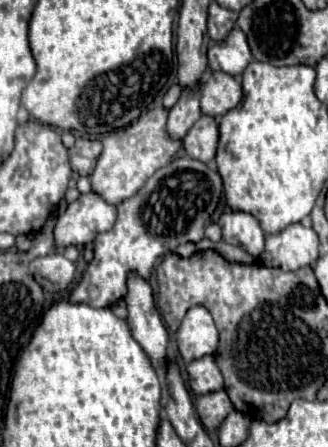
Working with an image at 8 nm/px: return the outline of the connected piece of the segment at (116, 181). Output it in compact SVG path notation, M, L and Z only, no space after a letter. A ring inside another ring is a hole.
M154 108L152 112L142 114L132 126L120 128L112 132L112 136L102 140L104 150L98 158L94 174L90 176L92 190L96 190L100 198L112 202L114 206L126 198L132 198L132 194L136 194L136 190L140 190L140 186L144 186L144 182L158 168L164 168L172 160L172 156L180 150L182 142L168 138L166 118L168 118L168 110Z

